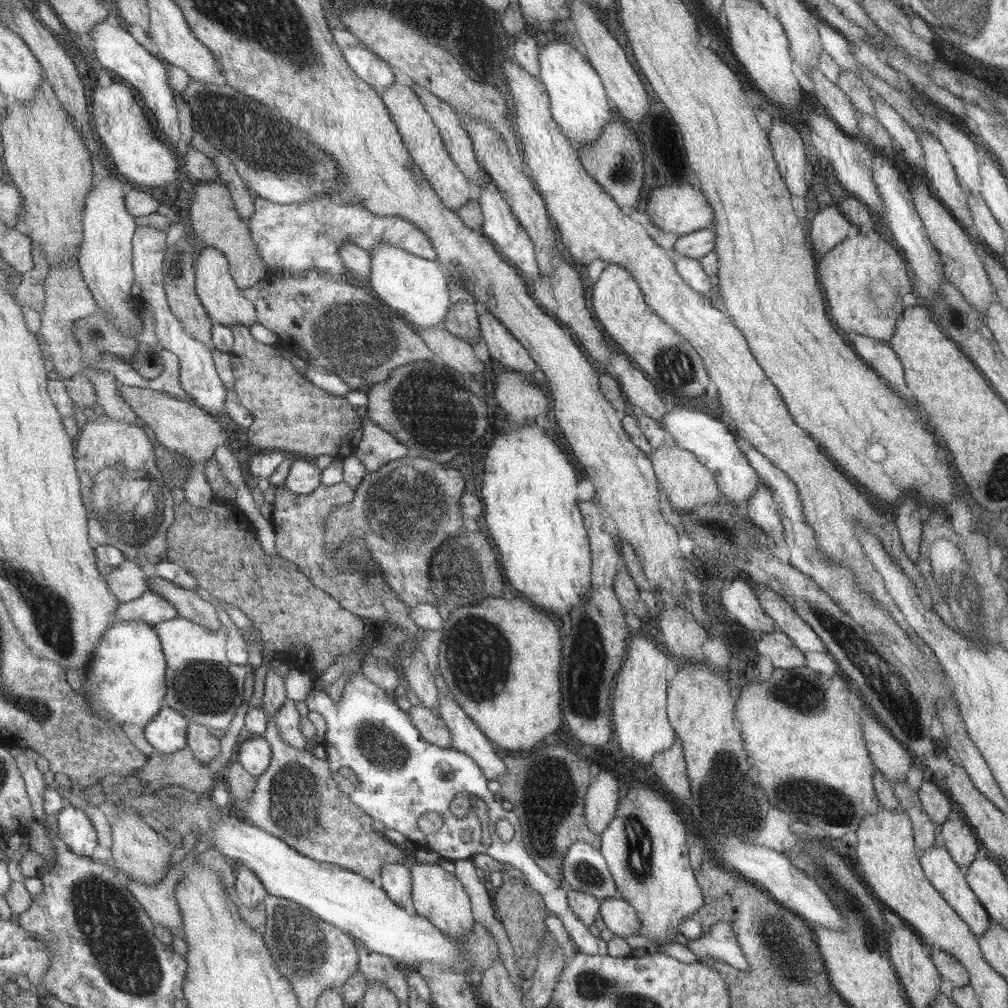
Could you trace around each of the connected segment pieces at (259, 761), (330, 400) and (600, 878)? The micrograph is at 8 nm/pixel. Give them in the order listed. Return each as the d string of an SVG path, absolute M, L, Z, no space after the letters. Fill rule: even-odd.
M263 734L263 736L255 736L253 740L245 740L243 744L239 744L235 758L243 764L247 772L251 772L251 776L261 778L269 772L275 756L273 756L271 742Z
M233 326L235 332L235 392L241 404L253 414L255 424L249 428L249 442L259 450L299 452L303 456L331 454L333 458L351 458L365 436L365 420L345 396L329 394L299 374L297 366L287 360L279 346L265 346L253 340L249 326Z
M577 842L563 858L563 878L571 890L587 892L601 900L621 898L619 886L611 874L601 848L589 842Z

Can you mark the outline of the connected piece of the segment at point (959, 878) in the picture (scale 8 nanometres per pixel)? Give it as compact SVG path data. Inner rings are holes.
M933 846L929 850L923 850L919 854L919 862L923 862L923 872L927 876L927 880L933 884L935 890L939 890L939 894L947 900L947 904L959 914L959 918L971 928L971 932L979 938L983 936L989 926L991 926L991 920L989 920L989 914L987 910L983 908L983 904L979 902L979 898L975 896L975 892L969 888L967 884L967 878L965 878L965 870L951 858L951 854L947 852L947 848L941 848L941 846Z

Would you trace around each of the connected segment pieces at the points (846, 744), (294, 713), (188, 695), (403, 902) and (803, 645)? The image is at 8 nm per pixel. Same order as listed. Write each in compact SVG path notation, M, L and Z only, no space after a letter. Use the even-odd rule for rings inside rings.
M773 668L773 676L767 680L767 682L753 682L753 684L747 684L741 688L741 694L735 702L735 718L739 720L739 730L743 734L743 750L747 752L747 756L753 760L753 766L759 770L759 786L765 786L765 796L767 800L783 810L783 812L791 812L795 814L799 820L803 822L809 822L809 818L819 818L819 820L829 820L831 824L845 824L847 826L847 832L849 828L855 832L859 826L857 822L861 822L867 814L877 814L879 812L879 800L875 796L875 788L873 788L873 766L871 766L871 760L867 756L867 750L865 750L865 740L863 740L863 724L861 724L861 718L859 714L855 712L853 706L847 704L847 696L849 696L849 688L847 684L841 680L841 676L827 676L827 674L819 674L819 672L813 672L809 668L791 668L791 670L779 670L779 668Z
M287 700L283 710L275 714L275 722L283 734L283 738L295 746L297 750L313 748L313 742L303 734L303 716L297 710L297 700Z
M183 616L173 618L171 622L163 622L157 626L159 640L163 640L163 652L167 654L167 706L179 710L191 722L203 724L209 730L229 730L231 720L235 718L237 710L247 704L243 698L245 694L245 680L249 668L231 664L227 658L225 632L211 632L205 626L191 622Z
M387 864L383 868L383 888L403 908L413 906L413 872L409 864Z
M761 584L755 588L755 594L759 596L759 602L761 602L761 608L765 610L765 614L775 620L777 630L781 634L785 634L793 646L797 646L803 654L805 652L825 654L827 652L827 648L819 640L819 636L815 636L811 626L807 622L803 622L799 618L799 614L795 614L793 606L787 604L783 596L779 596L777 592L773 592Z

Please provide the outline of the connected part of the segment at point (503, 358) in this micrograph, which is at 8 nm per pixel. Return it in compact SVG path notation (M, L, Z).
M489 310L481 316L481 332L489 346L489 354L493 360L503 364L507 370L523 372L531 376L535 370L539 370L539 364L533 360L531 352L509 332L509 328L497 320Z

